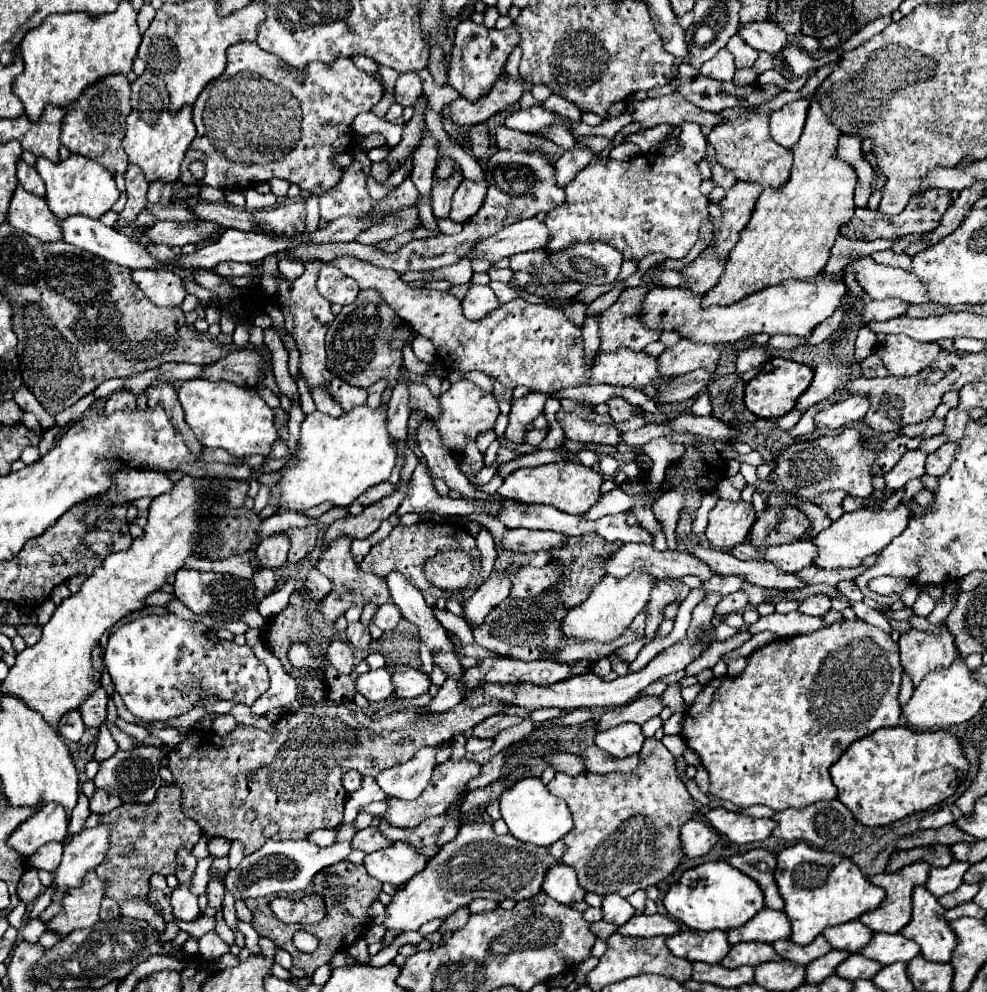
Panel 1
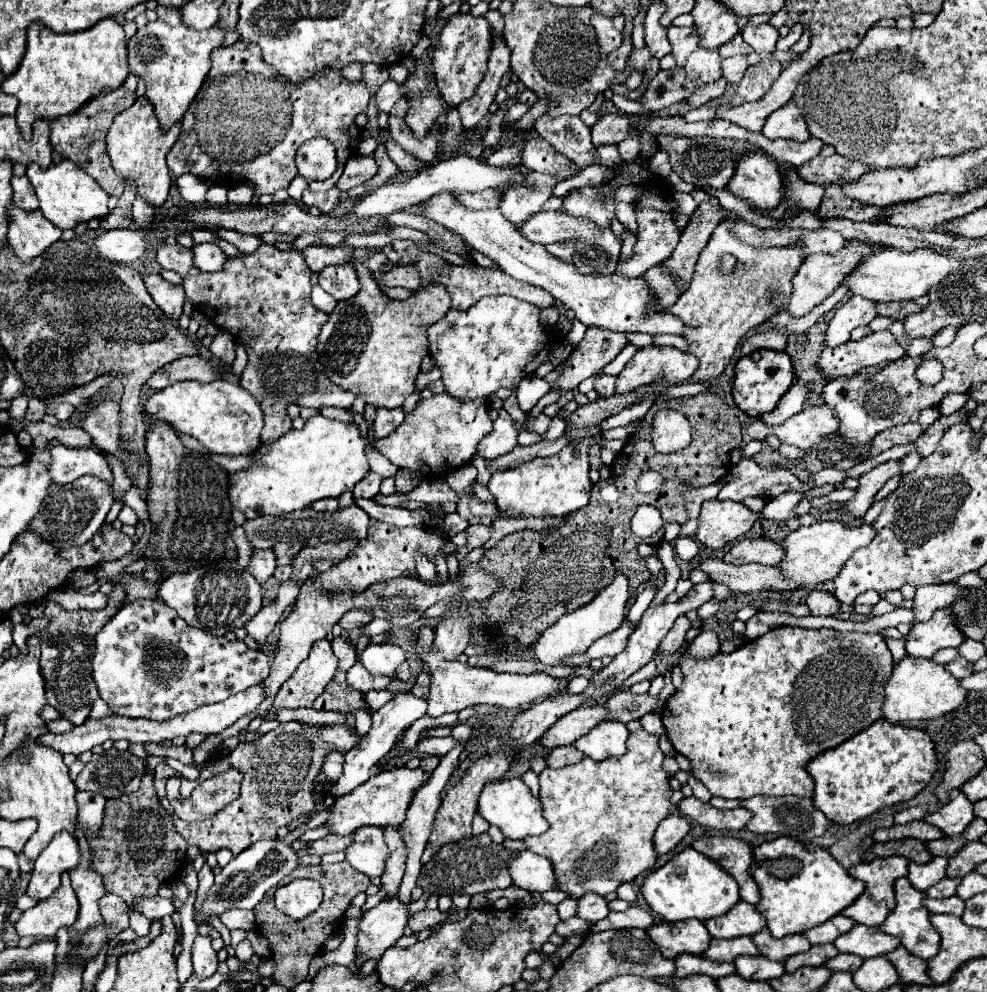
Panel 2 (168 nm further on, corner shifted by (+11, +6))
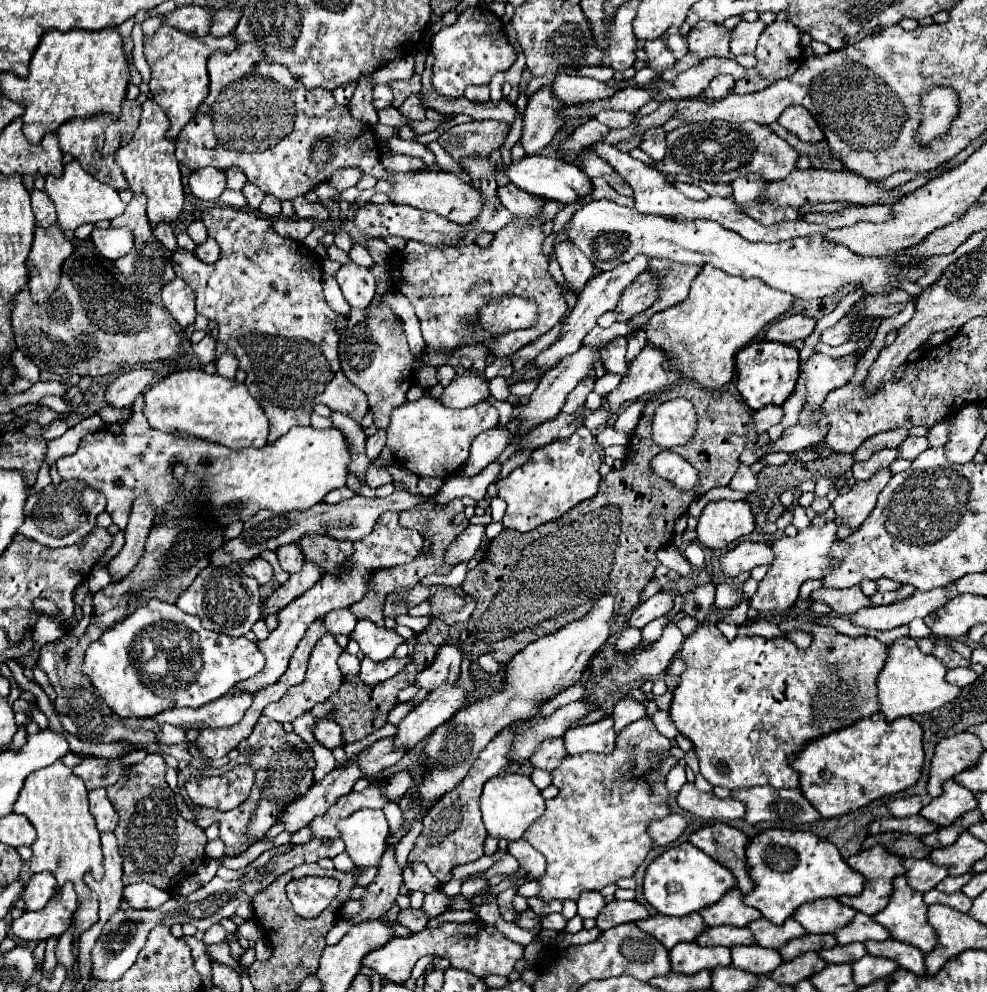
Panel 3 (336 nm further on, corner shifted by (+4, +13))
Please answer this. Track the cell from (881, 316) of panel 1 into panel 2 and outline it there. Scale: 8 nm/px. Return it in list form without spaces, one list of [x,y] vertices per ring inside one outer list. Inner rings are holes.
[[[852,295],[846,303],[842,303],[834,317],[828,323],[824,345],[826,347],[838,347],[850,341],[852,329],[860,325],[868,325],[876,317],[876,305],[868,299],[860,299],[858,295]]]

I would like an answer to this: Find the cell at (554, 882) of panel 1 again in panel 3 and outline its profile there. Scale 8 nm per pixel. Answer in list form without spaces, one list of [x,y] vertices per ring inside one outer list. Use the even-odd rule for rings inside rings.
[[[515,840],[515,842],[509,842],[507,846],[509,854],[517,858],[519,866],[525,870],[525,878],[533,878],[533,880],[539,880],[543,878],[543,872],[545,872],[545,856],[535,850],[527,840]]]

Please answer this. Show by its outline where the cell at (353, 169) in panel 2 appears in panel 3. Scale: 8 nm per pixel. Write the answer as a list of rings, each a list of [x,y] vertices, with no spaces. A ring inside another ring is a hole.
[[[341,168],[329,178],[329,184],[333,184],[339,192],[343,192],[343,190],[355,186],[361,180],[361,176],[363,174],[359,174],[359,168]]]

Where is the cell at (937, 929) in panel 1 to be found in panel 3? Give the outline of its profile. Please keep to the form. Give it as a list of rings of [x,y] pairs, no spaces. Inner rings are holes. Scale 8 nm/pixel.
[[[897,876],[887,908],[873,918],[891,932],[891,938],[913,944],[927,954],[937,944],[937,932],[927,922],[927,910],[929,906],[923,902],[923,894],[913,890],[905,876]]]

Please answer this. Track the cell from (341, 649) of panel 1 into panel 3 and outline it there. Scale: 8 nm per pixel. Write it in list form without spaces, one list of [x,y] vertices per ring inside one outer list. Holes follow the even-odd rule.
[[[325,634],[313,648],[311,652],[311,658],[309,658],[309,666],[307,666],[307,676],[303,680],[303,684],[297,684],[295,688],[289,688],[281,700],[269,704],[265,710],[263,710],[263,716],[271,718],[271,720],[277,720],[277,722],[293,722],[297,716],[301,716],[303,712],[311,710],[315,704],[319,702],[325,702],[333,692],[337,692],[337,688],[341,686],[341,680],[343,680],[343,674],[339,672],[339,666],[337,666],[337,658],[339,654],[343,652],[343,648],[335,642],[335,638],[331,634]]]

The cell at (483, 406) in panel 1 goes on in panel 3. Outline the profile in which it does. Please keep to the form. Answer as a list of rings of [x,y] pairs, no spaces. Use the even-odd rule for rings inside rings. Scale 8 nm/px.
[[[425,394],[415,402],[405,402],[403,406],[395,408],[395,412],[391,414],[391,424],[387,428],[387,446],[393,450],[399,464],[417,474],[419,478],[447,478],[453,476],[467,462],[471,442],[483,430],[497,426],[497,422],[499,412],[487,400],[463,410],[455,410]]]

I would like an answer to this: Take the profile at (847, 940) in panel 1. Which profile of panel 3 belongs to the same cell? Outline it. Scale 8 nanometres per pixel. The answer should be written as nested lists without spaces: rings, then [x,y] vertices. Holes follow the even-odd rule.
[[[817,900],[803,904],[793,918],[809,934],[835,934],[839,928],[845,928],[855,914],[857,910],[841,904],[839,900]]]

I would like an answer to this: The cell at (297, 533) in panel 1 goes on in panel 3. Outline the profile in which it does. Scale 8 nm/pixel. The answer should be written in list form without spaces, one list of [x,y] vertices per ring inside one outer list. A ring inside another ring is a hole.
[[[287,544],[283,548],[277,548],[277,558],[279,558],[281,568],[287,570],[289,574],[299,572],[305,562],[305,556],[303,556],[303,550],[299,548],[299,544]]]

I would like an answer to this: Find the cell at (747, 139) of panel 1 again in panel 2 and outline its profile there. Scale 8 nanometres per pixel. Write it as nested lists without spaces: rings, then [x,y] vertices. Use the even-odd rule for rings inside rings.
[[[766,153],[748,155],[738,163],[736,175],[728,183],[728,191],[742,201],[748,201],[754,211],[776,209],[782,201],[782,179],[776,161]]]

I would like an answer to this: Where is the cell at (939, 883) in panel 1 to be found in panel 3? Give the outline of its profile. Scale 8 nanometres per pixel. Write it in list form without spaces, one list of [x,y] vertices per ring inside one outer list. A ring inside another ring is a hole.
[[[905,858],[903,866],[907,868],[905,876],[909,880],[909,886],[919,892],[927,892],[927,890],[935,888],[947,876],[945,866],[935,866],[935,862],[929,858],[925,858],[925,860]]]

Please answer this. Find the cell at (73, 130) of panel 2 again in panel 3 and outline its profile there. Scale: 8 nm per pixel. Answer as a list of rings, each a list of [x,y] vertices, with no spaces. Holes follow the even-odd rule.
[[[125,98],[121,104],[119,118],[115,118],[111,114],[97,114],[97,116],[89,116],[89,118],[73,118],[73,120],[61,124],[57,130],[59,146],[63,152],[69,152],[75,160],[79,160],[79,164],[83,168],[87,168],[87,172],[91,172],[97,180],[113,186],[119,192],[127,190],[129,184],[127,184],[121,168],[115,162],[115,152],[121,148],[125,134],[135,132],[135,128],[139,126],[139,116],[141,116],[141,106],[137,104],[137,100]]]

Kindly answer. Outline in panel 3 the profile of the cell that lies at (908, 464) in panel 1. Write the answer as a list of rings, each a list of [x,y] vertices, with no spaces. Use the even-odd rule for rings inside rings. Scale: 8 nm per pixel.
[[[879,468],[875,476],[871,476],[865,482],[855,482],[855,486],[847,494],[839,494],[837,500],[831,502],[831,508],[835,510],[837,516],[849,516],[851,522],[849,526],[855,530],[863,524],[863,520],[871,514],[871,510],[877,504],[877,496],[881,490],[887,486],[891,478],[889,468]]]

